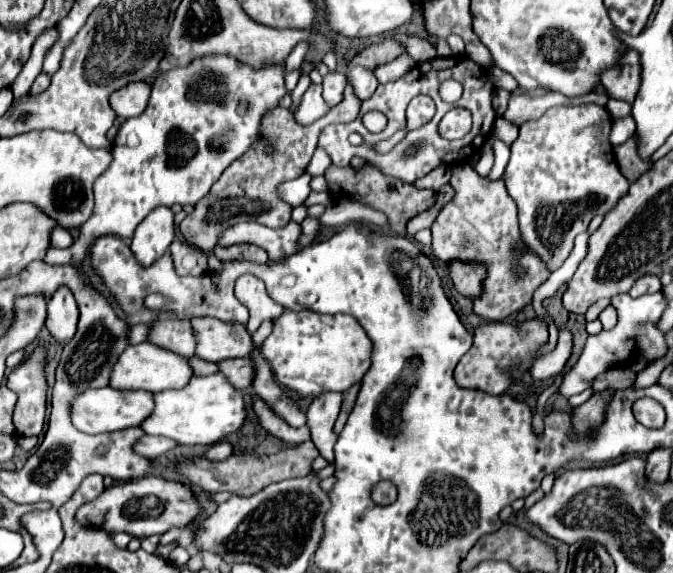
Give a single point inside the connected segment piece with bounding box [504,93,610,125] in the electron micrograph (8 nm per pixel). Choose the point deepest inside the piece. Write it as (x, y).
(521, 108)

